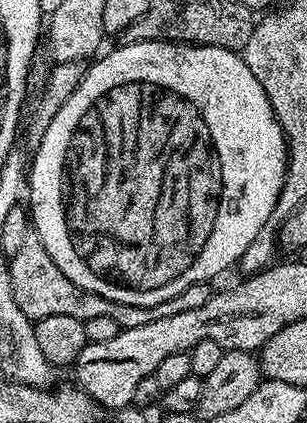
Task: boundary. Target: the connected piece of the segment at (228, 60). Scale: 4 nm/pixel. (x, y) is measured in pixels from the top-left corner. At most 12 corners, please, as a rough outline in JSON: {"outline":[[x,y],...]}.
{"outline":[[119,44],[28,165],[92,295],[150,309],[271,224],[286,137],[235,50]]}

